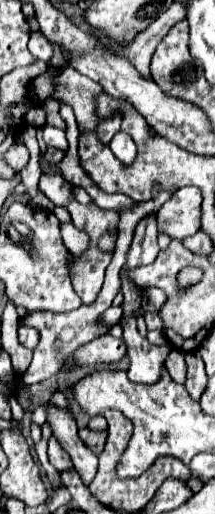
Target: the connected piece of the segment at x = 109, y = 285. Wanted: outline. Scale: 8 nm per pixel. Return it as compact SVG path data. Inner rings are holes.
M161 192L155 200L151 202L141 202L141 204L135 204L131 206L129 210L121 210L119 212L119 236L117 236L117 244L115 244L115 254L113 254L113 260L111 264L107 266L107 274L105 274L105 284L99 292L99 298L93 306L81 306L77 310L71 310L71 312L63 312L63 314L55 314L55 312L31 312L31 316L27 316L25 320L21 320L19 324L27 324L27 326L35 326L39 332L41 332L41 344L33 350L33 362L31 366L27 368L27 372L23 374L23 382L25 386L33 386L33 384L39 384L39 382L47 382L51 380L61 368L63 368L63 362L67 356L71 356L81 344L87 344L103 334L107 334L111 330L111 326L103 326L101 324L101 316L103 312L111 306L113 298L117 296L117 292L121 290L121 280L119 280L119 272L125 264L125 258L127 258L127 250L131 248L131 238L133 238L133 232L135 232L135 226L141 222L141 218L145 216L151 216L159 210L159 206L163 202L167 202L171 196L171 192Z

